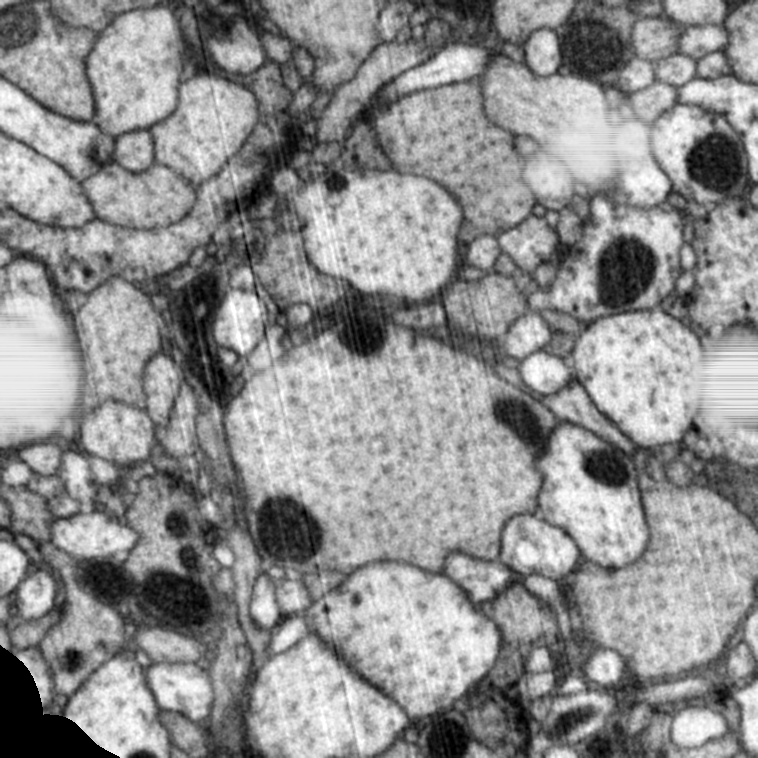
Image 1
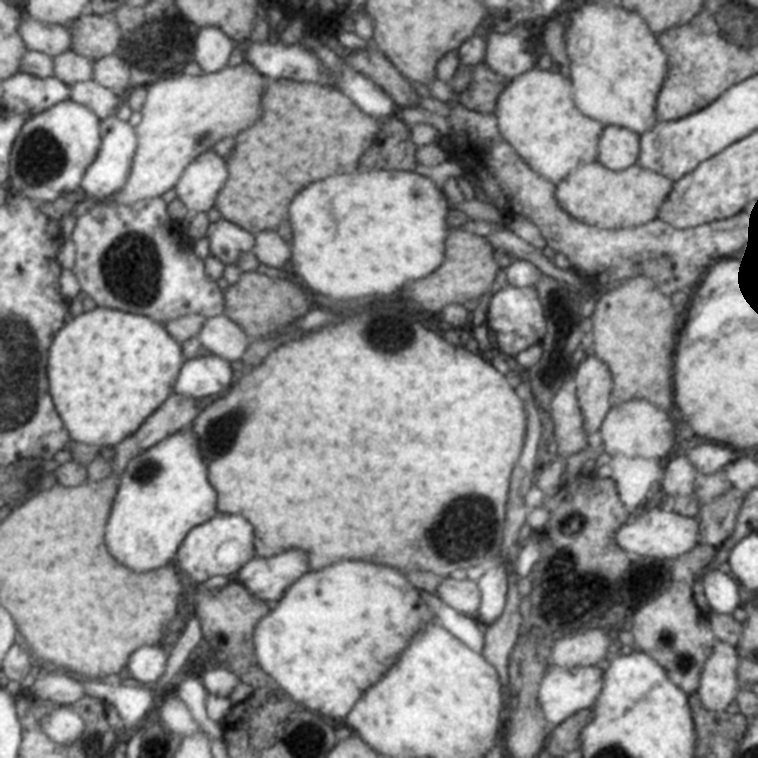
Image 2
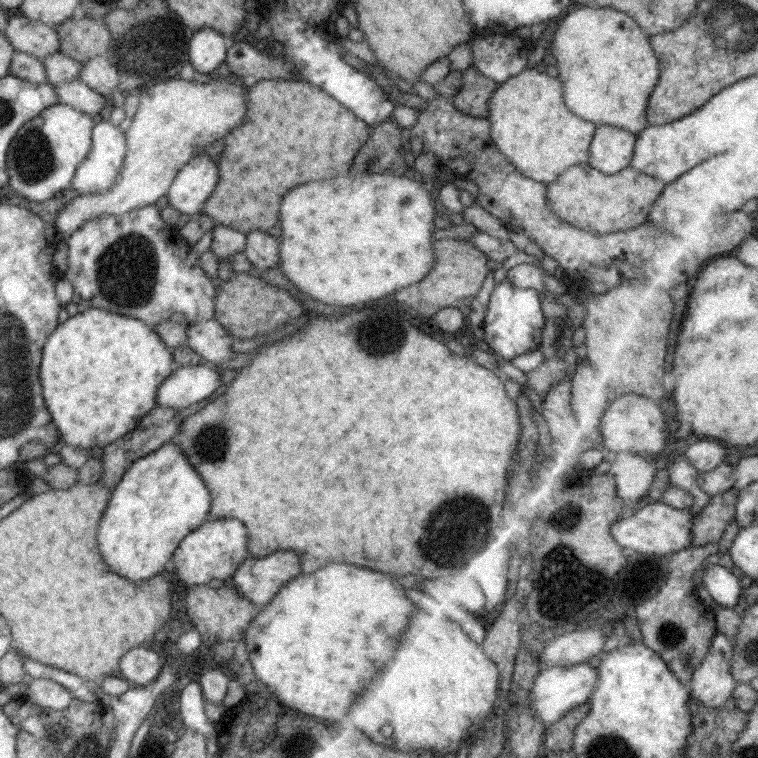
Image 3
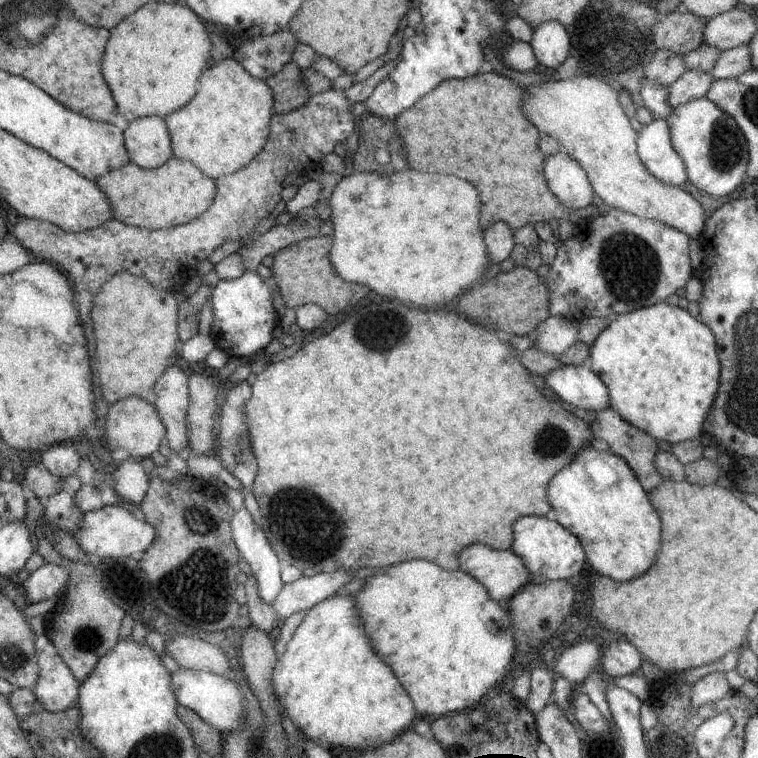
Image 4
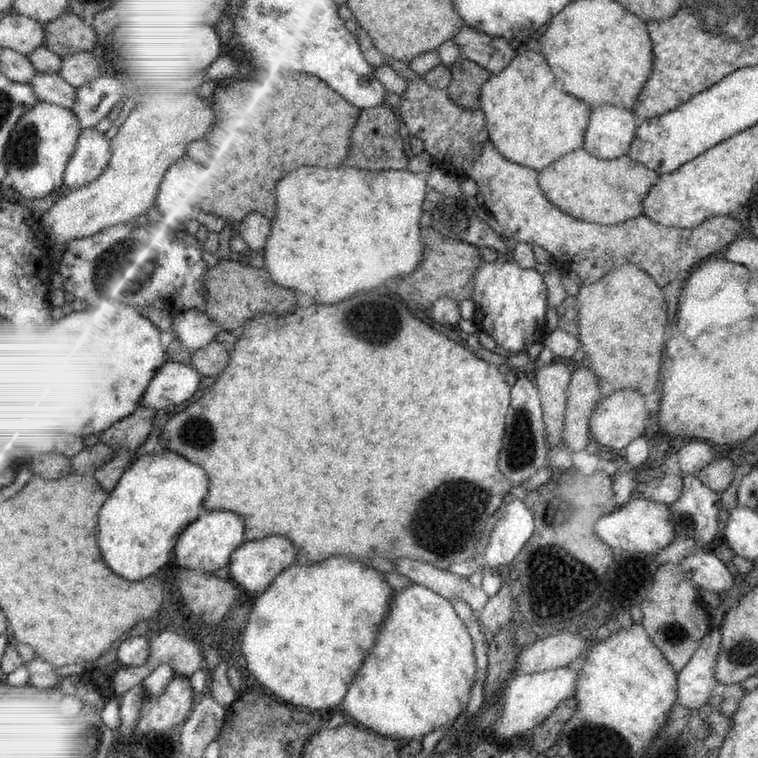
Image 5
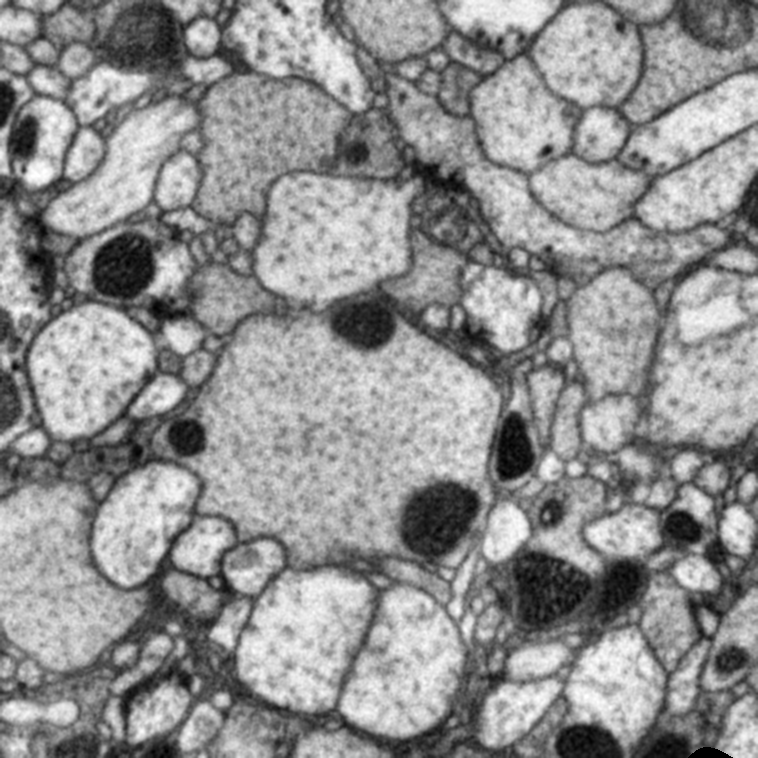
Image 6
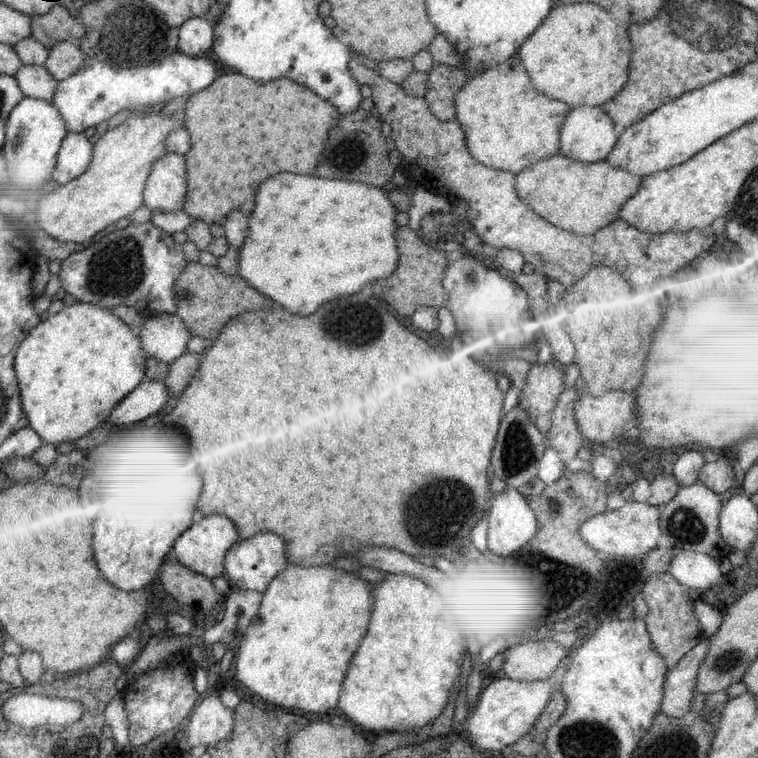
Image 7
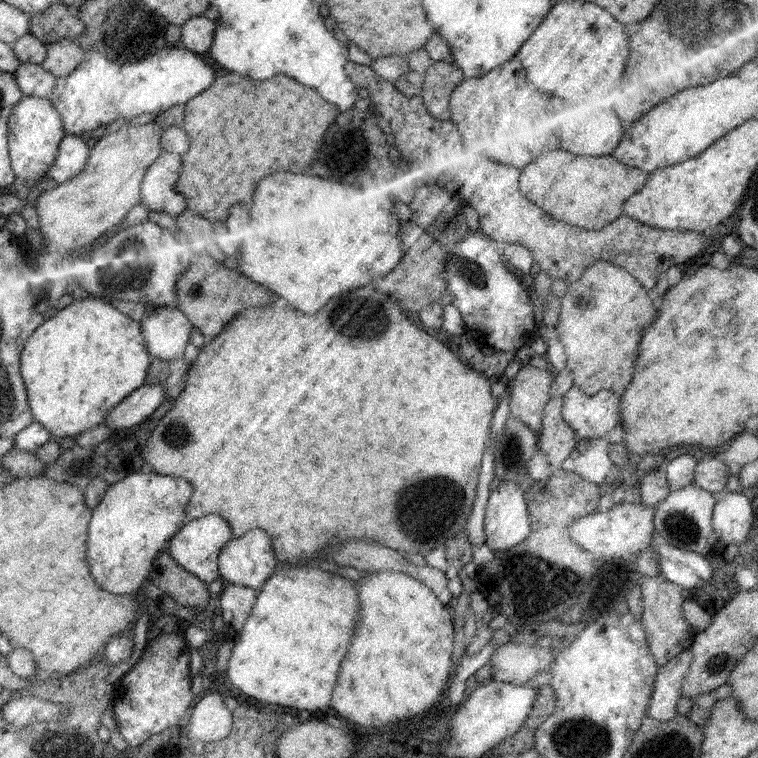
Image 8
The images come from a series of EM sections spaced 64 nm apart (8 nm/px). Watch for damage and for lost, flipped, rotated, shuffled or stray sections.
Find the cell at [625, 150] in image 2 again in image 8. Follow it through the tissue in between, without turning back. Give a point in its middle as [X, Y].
[590, 126]

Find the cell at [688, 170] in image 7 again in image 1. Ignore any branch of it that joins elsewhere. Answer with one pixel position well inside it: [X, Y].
[2, 168]

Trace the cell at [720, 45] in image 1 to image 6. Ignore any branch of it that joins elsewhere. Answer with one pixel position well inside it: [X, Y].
[20, 27]

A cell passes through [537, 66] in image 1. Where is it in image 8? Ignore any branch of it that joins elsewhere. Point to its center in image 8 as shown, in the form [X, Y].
[197, 34]

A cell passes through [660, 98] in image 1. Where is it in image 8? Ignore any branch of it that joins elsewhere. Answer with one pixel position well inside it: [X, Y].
[35, 80]

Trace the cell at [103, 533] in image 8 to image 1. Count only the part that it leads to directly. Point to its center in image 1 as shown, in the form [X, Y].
[591, 491]

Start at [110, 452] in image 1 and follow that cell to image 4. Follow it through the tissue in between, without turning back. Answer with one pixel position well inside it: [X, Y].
[131, 424]

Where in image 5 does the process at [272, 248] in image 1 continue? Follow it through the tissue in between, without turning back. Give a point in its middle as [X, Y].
[449, 268]

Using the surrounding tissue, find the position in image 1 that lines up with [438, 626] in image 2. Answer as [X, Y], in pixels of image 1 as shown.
[319, 626]

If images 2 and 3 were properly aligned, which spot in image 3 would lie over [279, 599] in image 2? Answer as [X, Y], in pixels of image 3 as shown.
[276, 603]

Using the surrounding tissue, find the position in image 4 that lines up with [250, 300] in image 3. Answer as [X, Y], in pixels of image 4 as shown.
[504, 296]

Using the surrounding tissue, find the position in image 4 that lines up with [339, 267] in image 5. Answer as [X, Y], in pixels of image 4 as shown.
[421, 272]

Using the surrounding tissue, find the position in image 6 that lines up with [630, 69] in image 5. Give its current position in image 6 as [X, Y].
[627, 74]

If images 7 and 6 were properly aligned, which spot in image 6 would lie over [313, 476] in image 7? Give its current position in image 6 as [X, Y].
[307, 478]

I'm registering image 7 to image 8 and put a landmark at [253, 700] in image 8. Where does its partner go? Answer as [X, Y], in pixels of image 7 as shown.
[255, 699]

